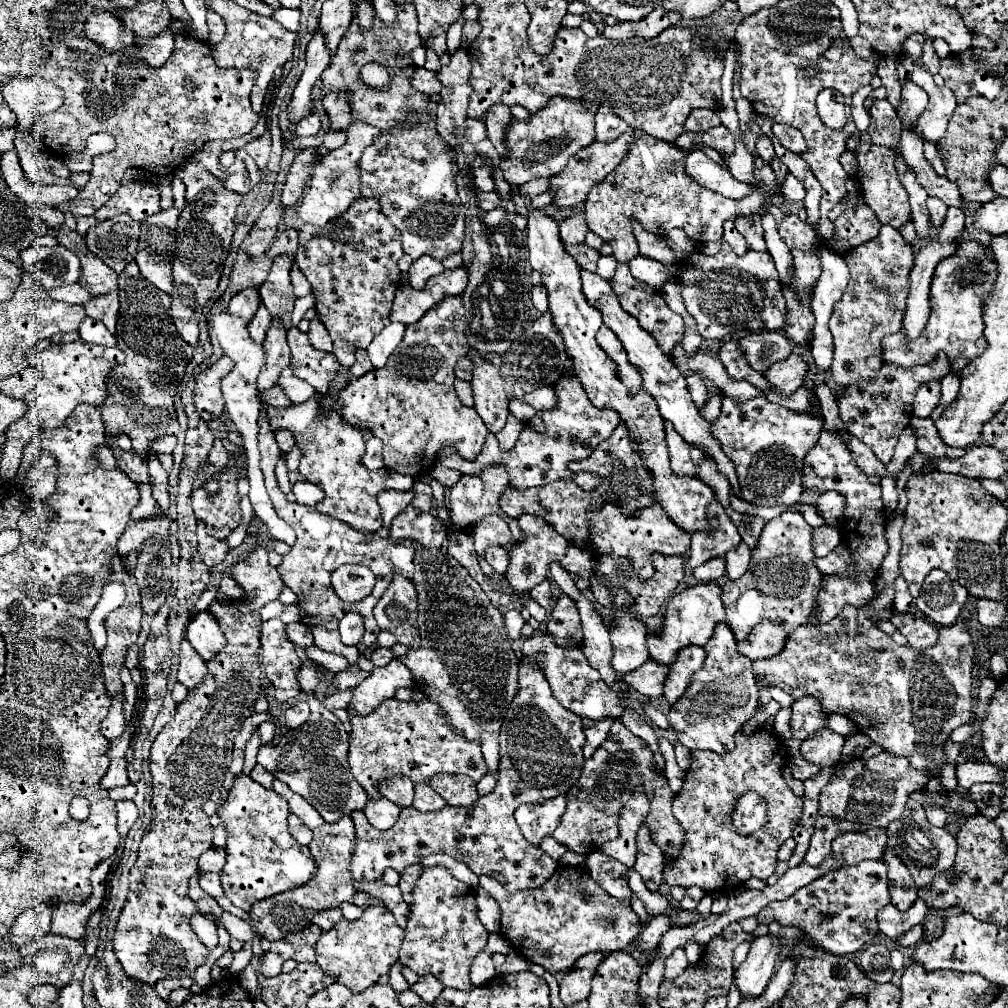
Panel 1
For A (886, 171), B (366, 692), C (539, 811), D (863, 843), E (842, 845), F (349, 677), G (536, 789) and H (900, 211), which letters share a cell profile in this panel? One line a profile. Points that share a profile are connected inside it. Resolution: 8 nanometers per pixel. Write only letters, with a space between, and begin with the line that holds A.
A H
B
C
D E
F
G

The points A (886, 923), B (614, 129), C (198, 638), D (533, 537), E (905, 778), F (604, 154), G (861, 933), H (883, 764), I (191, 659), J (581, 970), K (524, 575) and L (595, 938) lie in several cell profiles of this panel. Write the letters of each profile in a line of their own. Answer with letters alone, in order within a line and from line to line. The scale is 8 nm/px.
A
B
C
D K
E H
F
G
I
J
L

